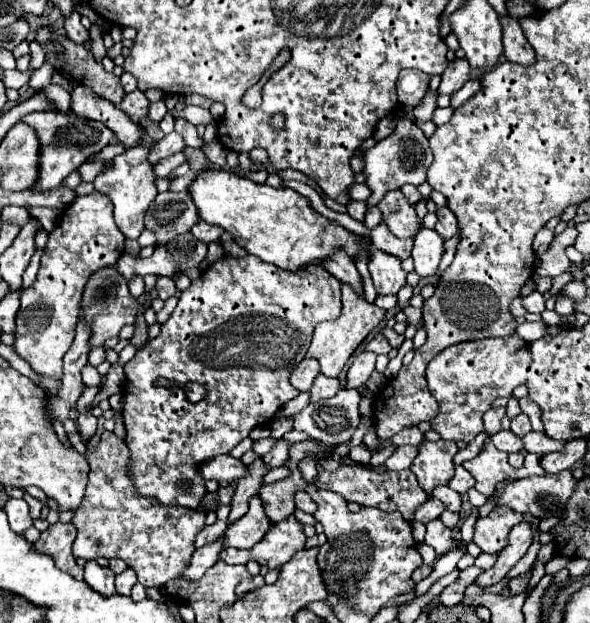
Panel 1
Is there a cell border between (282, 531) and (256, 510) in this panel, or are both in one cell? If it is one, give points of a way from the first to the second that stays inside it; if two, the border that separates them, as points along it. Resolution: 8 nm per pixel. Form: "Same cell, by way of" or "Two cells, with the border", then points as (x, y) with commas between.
Two cells, with the border (226, 549), (238, 548), (239, 550), (248, 550), (253, 548), (253, 546), (257, 545), (257, 542), (260, 542), (265, 537), (271, 523)

